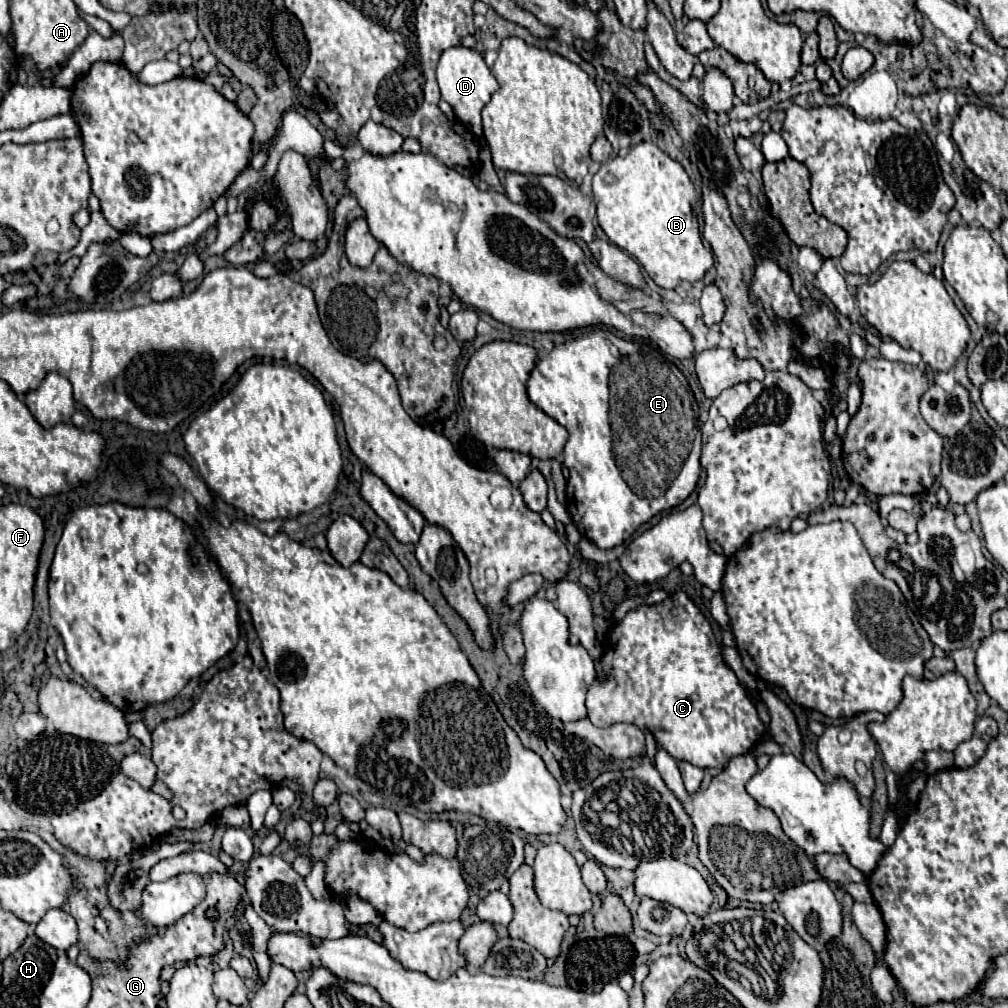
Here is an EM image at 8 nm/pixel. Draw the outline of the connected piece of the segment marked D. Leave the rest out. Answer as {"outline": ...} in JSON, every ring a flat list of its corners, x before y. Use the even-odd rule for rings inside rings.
{"outline":[[464,46,448,48,442,54,440,62,438,62,438,86,442,90,442,98,454,108,456,116,460,118,460,122,474,136,482,136,482,118,480,118,480,112,488,104,490,96,498,90,498,82,492,76,490,68,486,66,482,54,478,54,476,50,464,48]]}

